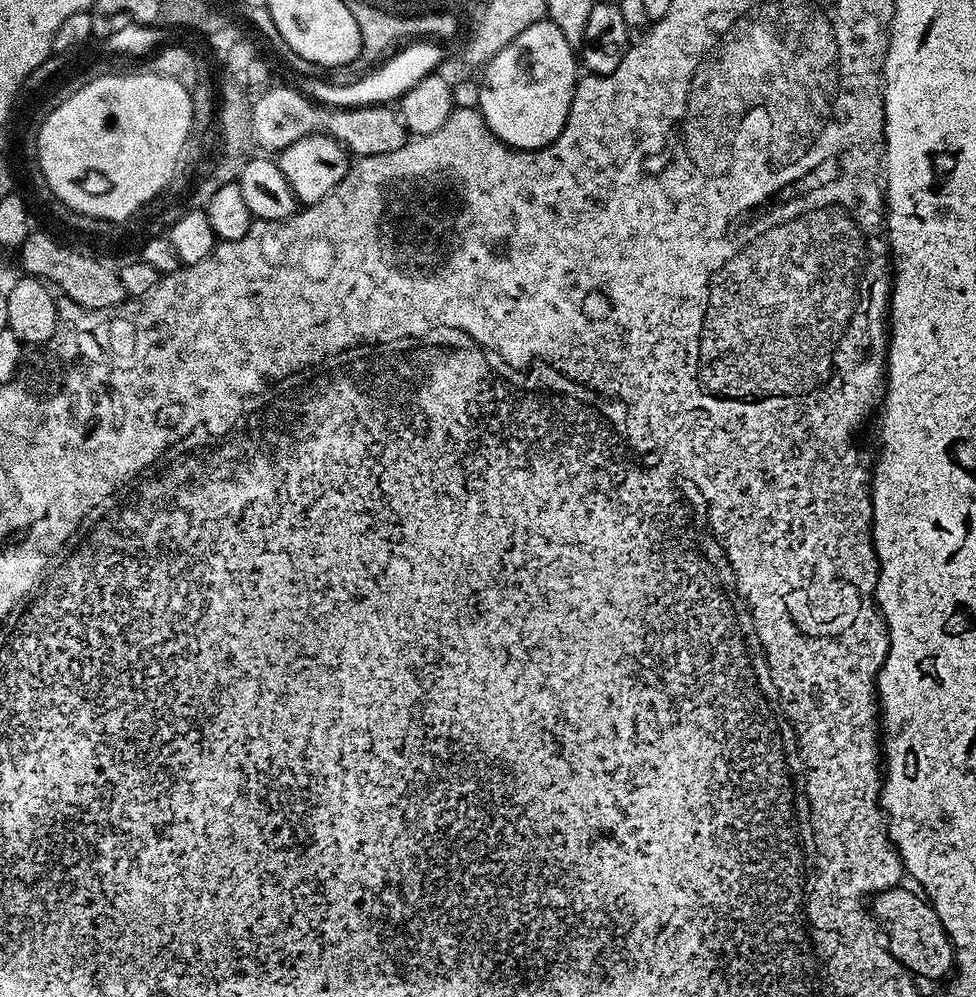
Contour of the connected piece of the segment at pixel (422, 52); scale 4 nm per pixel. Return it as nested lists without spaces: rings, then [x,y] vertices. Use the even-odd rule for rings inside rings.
[[[428,40],[409,43],[387,57],[378,67],[363,73],[358,81],[344,86],[336,86],[325,77],[296,74],[292,70],[284,71],[281,81],[323,107],[337,109],[384,106],[399,101],[401,96],[409,92],[422,78],[433,75],[439,69],[437,67],[443,62],[446,54],[440,46],[443,45]]]

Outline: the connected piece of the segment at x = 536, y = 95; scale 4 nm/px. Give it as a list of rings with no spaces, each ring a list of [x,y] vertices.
[[[539,20],[534,26],[522,30],[522,34],[518,34],[518,38],[510,42],[510,46],[498,50],[498,54],[491,56],[487,64],[483,65],[484,77],[478,80],[478,111],[484,116],[488,129],[509,148],[535,150],[553,144],[564,129],[564,123],[570,114],[572,96],[576,93],[578,79],[576,68],[578,69],[578,56],[574,45],[562,38],[562,30],[558,30],[558,26],[554,26],[551,20]]]

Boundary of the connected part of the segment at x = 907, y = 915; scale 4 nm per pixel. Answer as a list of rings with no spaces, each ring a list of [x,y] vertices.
[[[904,886],[887,888],[885,892],[877,892],[871,897],[870,912],[877,921],[880,919],[886,927],[892,928],[892,937],[886,940],[888,952],[903,968],[907,968],[913,977],[925,976],[928,980],[943,981],[953,971],[952,943],[938,914],[923,895],[915,896],[914,893],[907,892]]]

